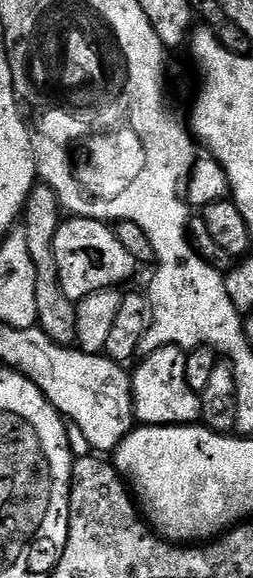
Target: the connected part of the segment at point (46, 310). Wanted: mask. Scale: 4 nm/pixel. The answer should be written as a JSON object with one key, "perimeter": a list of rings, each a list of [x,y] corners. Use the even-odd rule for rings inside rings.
{"perimeter":[[[36,185],[31,190],[31,196],[27,199],[25,208],[25,223],[31,236],[32,254],[35,255],[35,268],[39,273],[39,292],[37,293],[37,313],[39,314],[38,326],[46,331],[49,337],[56,339],[58,343],[71,345],[76,342],[75,317],[76,306],[63,295],[59,284],[58,265],[55,263],[55,235],[59,232],[61,222],[61,204],[59,194],[48,185]]]}

